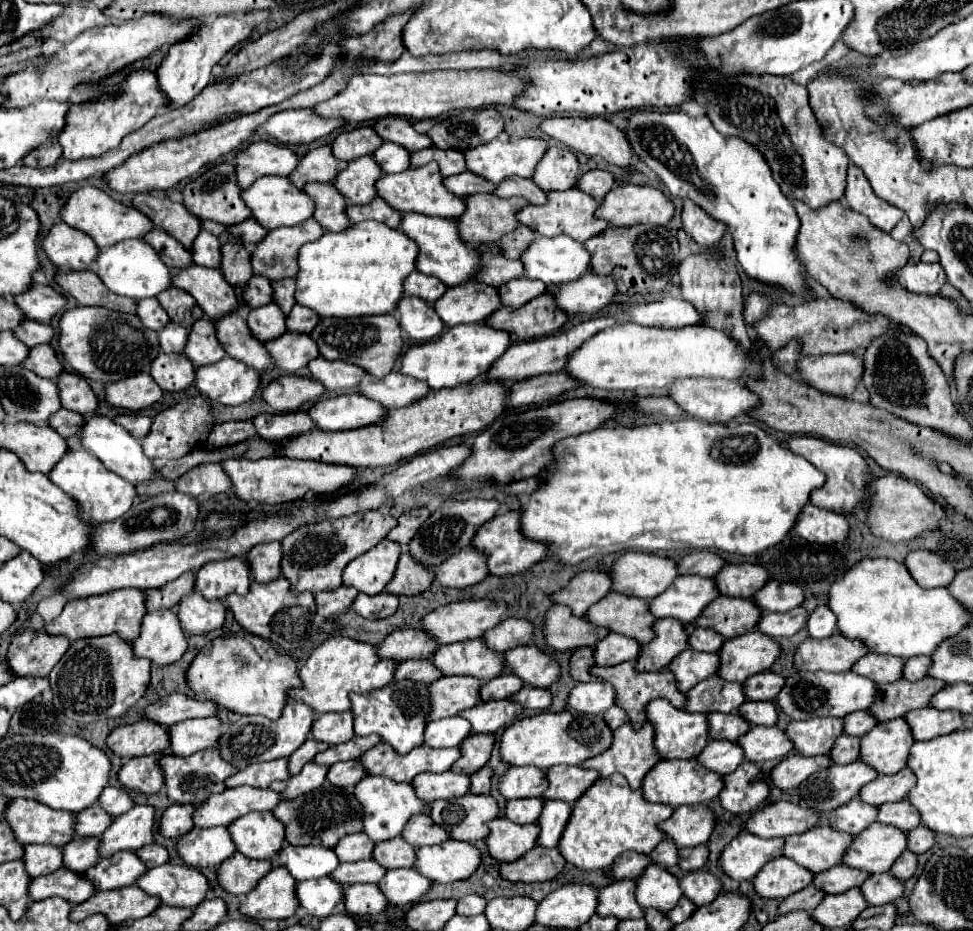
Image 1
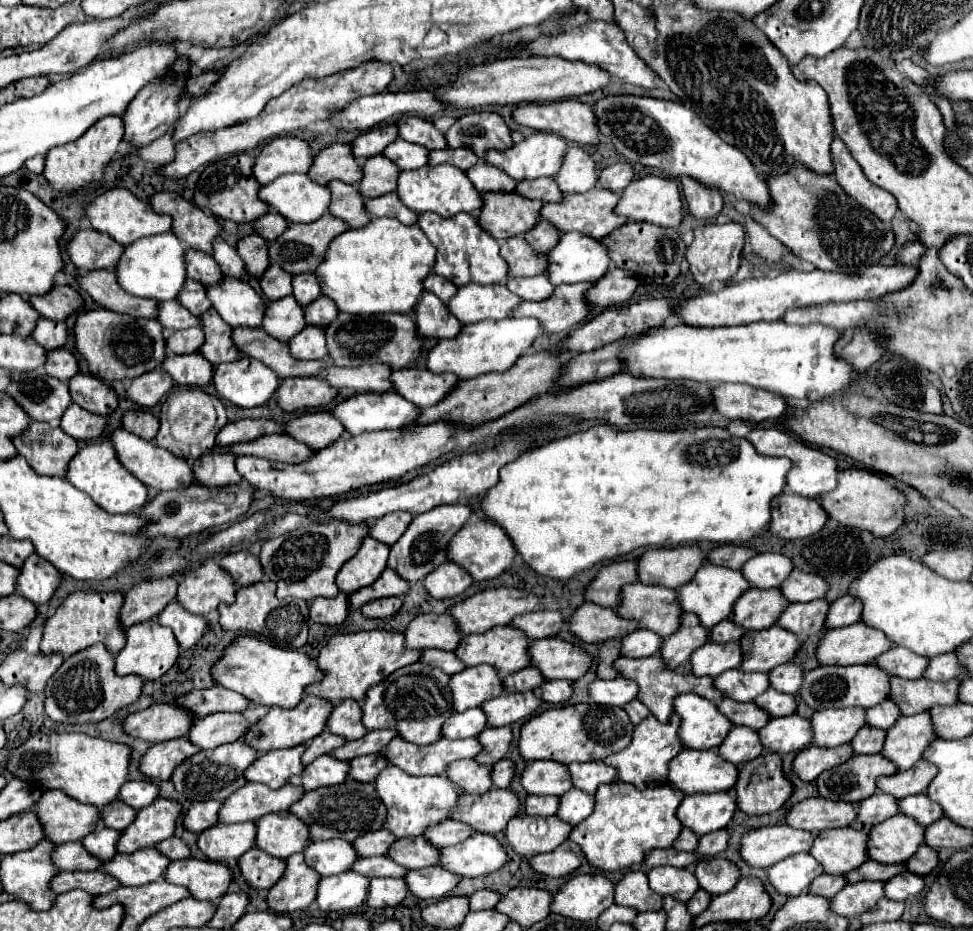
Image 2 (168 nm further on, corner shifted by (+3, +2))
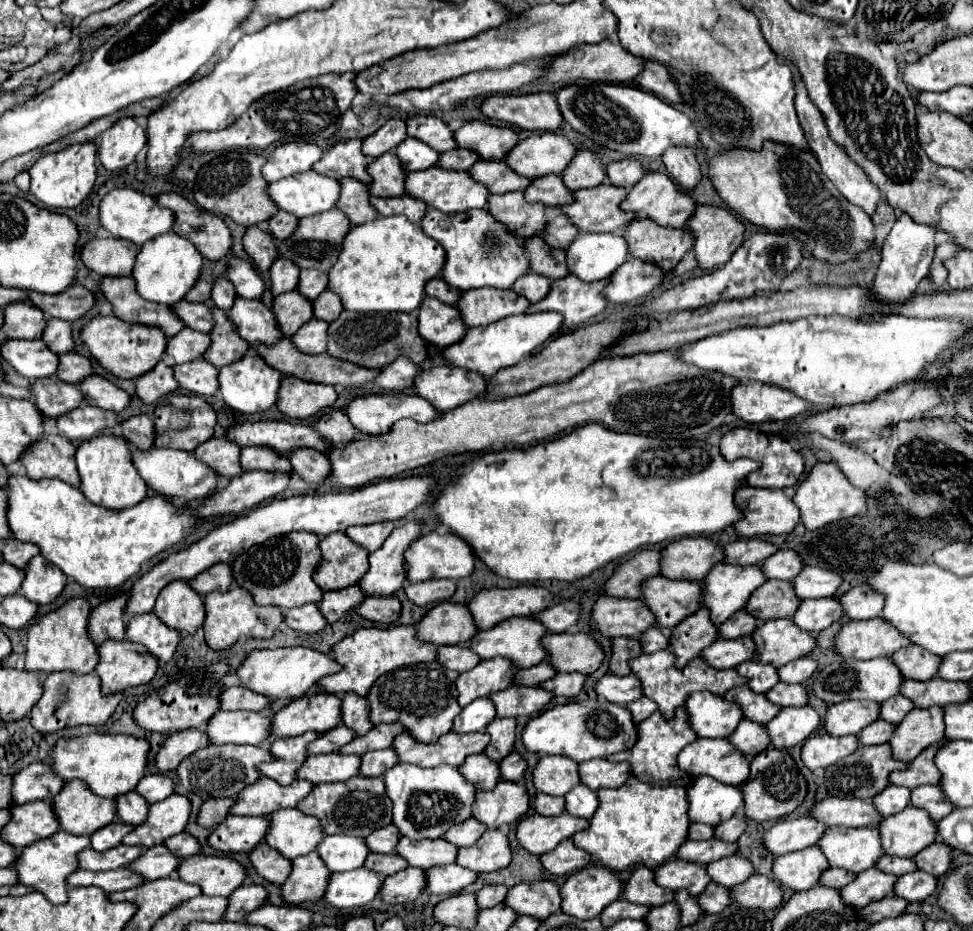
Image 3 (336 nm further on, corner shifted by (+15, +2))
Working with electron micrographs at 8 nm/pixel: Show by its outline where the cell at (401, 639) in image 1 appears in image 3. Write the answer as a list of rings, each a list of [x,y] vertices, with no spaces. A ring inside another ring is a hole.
[[[442,601],[418,623],[416,637],[434,645],[460,645],[470,641],[476,633],[478,627],[466,605]]]

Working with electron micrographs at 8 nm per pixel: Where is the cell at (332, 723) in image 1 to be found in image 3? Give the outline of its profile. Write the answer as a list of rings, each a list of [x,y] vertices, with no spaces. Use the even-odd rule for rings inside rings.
[[[348,691],[344,695],[344,701],[342,701],[344,723],[348,727],[352,727],[358,735],[364,735],[374,727],[374,723],[370,721],[368,709],[370,709],[370,703],[368,703],[366,697],[360,697],[360,695],[352,693],[352,691]]]

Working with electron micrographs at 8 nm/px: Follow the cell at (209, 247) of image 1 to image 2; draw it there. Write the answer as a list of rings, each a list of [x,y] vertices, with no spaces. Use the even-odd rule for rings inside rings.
[[[216,239],[212,243],[212,247],[214,247],[212,257],[216,259],[216,263],[220,265],[224,275],[232,275],[232,277],[240,277],[240,279],[246,275],[244,263],[232,245],[228,245],[224,239]]]

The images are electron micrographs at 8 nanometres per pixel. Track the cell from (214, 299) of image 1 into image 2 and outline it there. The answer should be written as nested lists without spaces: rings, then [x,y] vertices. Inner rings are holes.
[[[224,275],[220,283],[206,287],[206,295],[230,327],[260,327],[266,301],[242,279]]]

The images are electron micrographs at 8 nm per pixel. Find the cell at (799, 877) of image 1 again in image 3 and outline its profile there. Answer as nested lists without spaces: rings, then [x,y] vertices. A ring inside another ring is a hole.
[[[814,845],[802,851],[792,851],[784,857],[776,857],[774,859],[774,879],[782,887],[804,891],[804,889],[814,887],[828,867],[830,867],[828,859],[820,851],[820,847]]]

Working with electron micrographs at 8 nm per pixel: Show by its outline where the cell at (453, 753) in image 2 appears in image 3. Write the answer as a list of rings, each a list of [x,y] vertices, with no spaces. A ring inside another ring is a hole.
[[[402,733],[394,741],[394,749],[400,753],[400,761],[414,763],[420,767],[436,767],[436,765],[456,765],[460,767],[468,755],[480,753],[488,747],[488,733],[446,733],[438,743],[426,745],[418,739]]]

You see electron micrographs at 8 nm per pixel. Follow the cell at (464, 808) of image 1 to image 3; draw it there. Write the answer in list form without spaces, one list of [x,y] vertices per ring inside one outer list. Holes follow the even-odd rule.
[[[500,781],[492,791],[480,791],[476,799],[478,821],[484,821],[488,829],[498,829],[522,819],[530,809],[530,797],[524,785],[514,781]]]

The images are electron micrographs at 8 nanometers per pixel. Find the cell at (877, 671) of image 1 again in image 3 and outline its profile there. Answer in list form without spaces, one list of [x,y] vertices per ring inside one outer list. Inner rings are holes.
[[[920,645],[904,647],[898,653],[894,653],[892,659],[900,667],[904,677],[912,677],[916,681],[928,681],[928,679],[936,677],[938,669],[942,665],[942,657],[928,653]]]

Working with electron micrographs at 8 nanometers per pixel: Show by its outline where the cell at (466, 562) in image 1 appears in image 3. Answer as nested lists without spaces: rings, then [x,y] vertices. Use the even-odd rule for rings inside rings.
[[[432,579],[432,581],[420,581],[420,585],[404,583],[402,589],[406,591],[412,603],[426,607],[426,605],[450,599],[456,591],[456,585],[452,579]]]

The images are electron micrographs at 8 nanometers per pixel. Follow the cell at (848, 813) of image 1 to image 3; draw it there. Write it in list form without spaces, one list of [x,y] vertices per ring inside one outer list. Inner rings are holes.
[[[890,785],[890,789],[884,789],[872,801],[874,801],[876,809],[880,809],[880,813],[884,817],[890,817],[890,815],[900,813],[904,807],[910,805],[910,789],[898,787],[898,785]]]

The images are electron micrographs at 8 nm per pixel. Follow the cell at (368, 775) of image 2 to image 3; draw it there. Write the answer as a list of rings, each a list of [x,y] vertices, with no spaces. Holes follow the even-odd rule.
[[[390,747],[390,749],[382,749],[382,751],[370,751],[362,757],[362,767],[360,767],[360,775],[364,777],[380,777],[384,775],[392,765],[398,765],[398,753]]]

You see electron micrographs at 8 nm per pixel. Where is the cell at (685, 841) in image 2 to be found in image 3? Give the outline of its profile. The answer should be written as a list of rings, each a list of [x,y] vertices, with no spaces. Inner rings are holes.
[[[692,823],[690,825],[690,837],[688,839],[712,839],[714,837],[714,825],[704,823]]]

